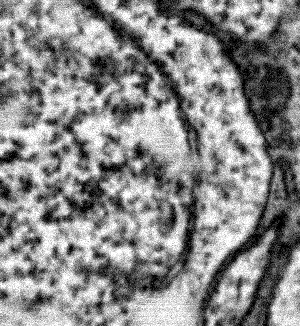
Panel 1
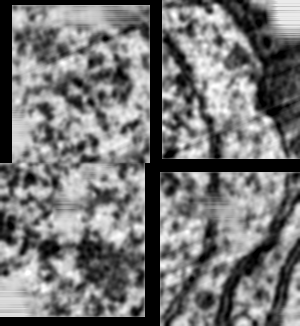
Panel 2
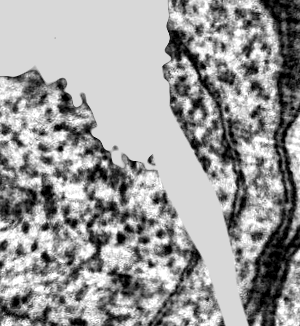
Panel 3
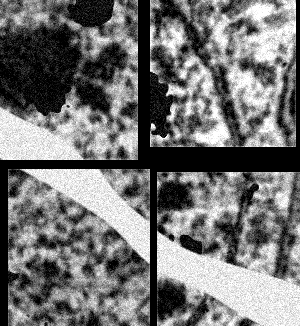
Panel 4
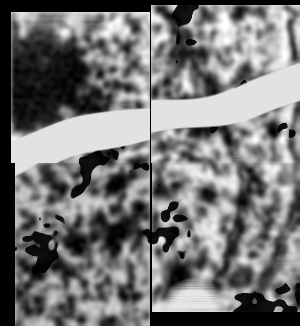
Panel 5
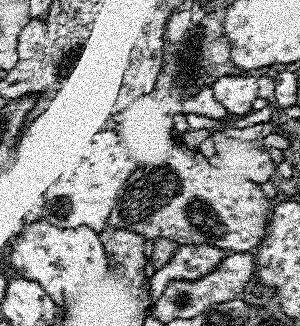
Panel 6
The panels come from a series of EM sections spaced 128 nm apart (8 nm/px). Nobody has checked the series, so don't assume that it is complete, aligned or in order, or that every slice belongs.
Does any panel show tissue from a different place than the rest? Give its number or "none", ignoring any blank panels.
6

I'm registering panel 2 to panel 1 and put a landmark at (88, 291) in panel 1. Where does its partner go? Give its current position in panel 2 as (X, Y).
(83, 281)

